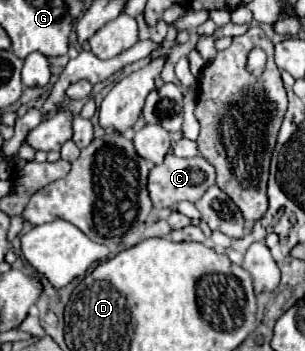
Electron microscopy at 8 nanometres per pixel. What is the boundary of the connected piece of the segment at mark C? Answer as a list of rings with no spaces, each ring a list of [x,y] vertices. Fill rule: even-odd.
[[[169,152],[161,164],[151,166],[147,190],[149,190],[149,198],[153,202],[153,208],[171,208],[173,204],[177,204],[181,200],[197,202],[205,194],[205,190],[213,184],[215,184],[215,170],[209,162],[205,162],[205,158],[201,158],[201,156],[177,158],[173,152]]]

